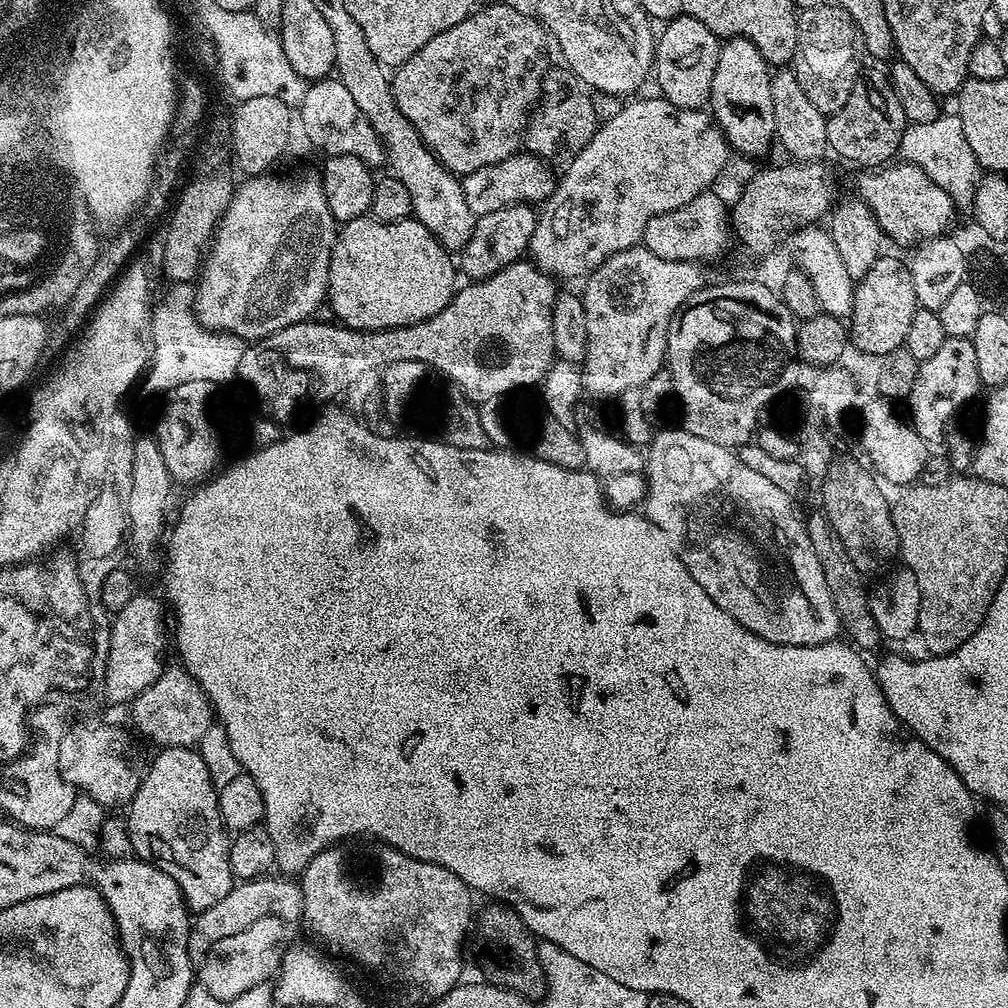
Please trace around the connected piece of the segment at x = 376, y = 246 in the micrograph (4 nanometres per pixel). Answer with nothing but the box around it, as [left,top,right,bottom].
[327,218,458,332]

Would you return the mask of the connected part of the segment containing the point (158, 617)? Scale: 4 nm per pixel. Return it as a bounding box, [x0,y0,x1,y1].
[102,592,166,703]

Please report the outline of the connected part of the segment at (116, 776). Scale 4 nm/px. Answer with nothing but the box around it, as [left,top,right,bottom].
[56,724,142,806]

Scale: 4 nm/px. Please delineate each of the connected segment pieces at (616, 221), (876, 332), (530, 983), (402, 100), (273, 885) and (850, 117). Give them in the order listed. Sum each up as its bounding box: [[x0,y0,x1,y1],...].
[[528,98,728,278],[850,255,917,358],[474,902,546,1002],[390,4,550,178],[188,874,302,1000],[826,71,909,170]]

